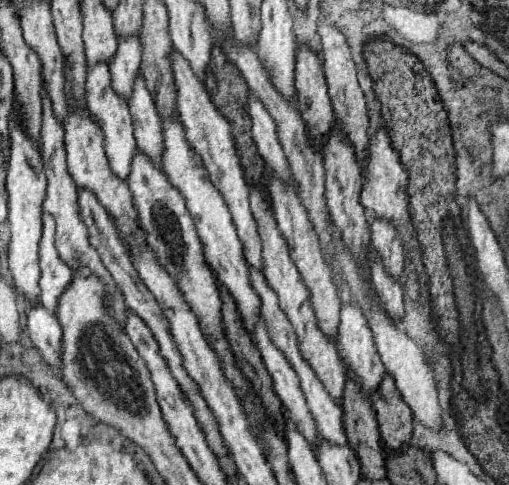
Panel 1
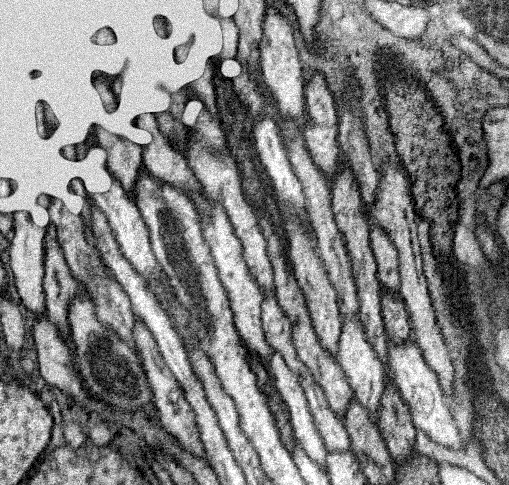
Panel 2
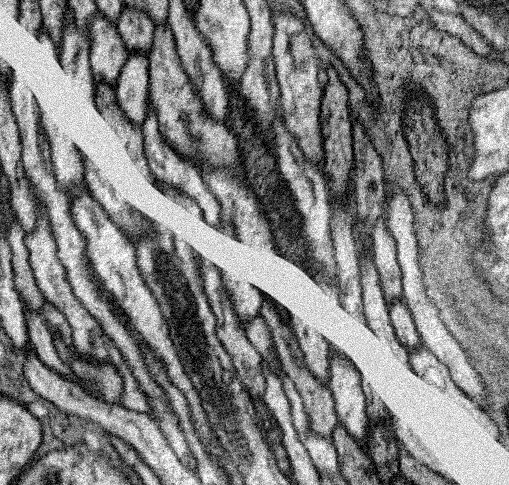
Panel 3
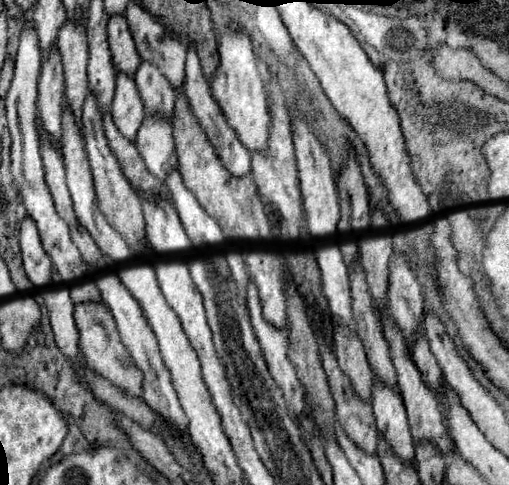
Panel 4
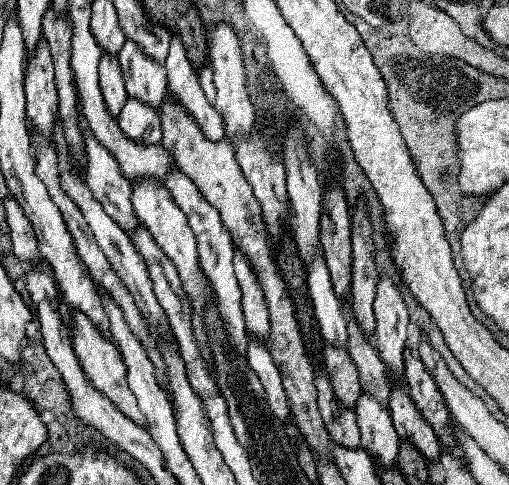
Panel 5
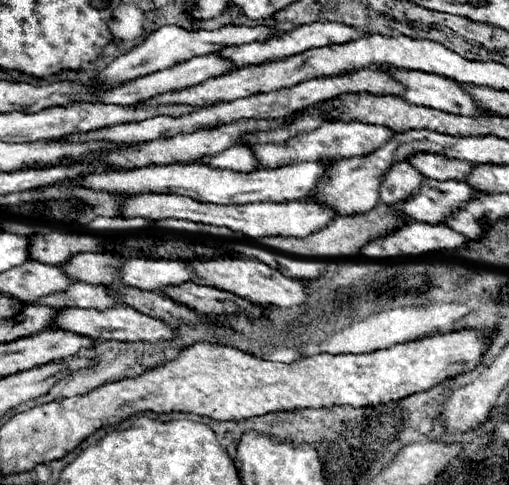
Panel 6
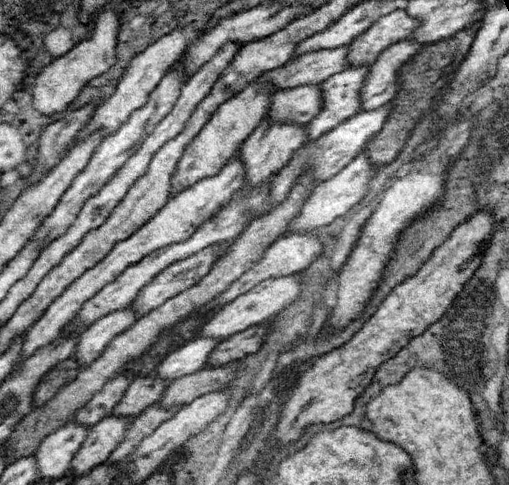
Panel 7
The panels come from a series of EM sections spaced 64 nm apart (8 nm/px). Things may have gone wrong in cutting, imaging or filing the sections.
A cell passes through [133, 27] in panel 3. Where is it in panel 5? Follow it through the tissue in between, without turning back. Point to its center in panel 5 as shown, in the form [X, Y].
[144, 80]

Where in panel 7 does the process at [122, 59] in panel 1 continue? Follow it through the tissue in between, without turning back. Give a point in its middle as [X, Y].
[299, 104]

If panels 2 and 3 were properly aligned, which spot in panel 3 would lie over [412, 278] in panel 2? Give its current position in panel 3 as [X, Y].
[411, 267]

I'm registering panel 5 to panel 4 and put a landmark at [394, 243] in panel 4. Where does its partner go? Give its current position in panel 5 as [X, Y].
[380, 246]

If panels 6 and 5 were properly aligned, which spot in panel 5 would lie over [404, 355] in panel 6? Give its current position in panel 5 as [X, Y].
[331, 68]

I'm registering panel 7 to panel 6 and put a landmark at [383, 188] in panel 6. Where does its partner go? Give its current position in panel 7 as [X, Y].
[306, 111]

